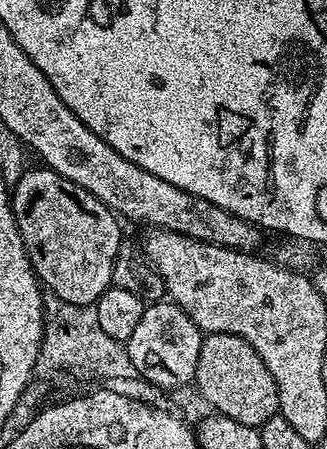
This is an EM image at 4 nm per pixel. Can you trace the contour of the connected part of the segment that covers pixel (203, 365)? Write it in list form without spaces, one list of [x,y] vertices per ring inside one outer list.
[[[211,333],[202,338],[196,387],[196,394],[206,404],[210,403],[216,414],[231,417],[231,421],[239,421],[239,425],[259,429],[279,413],[279,389],[275,377],[271,377],[271,369],[263,365],[263,357],[259,357],[257,350],[247,345],[243,337],[231,333]]]

